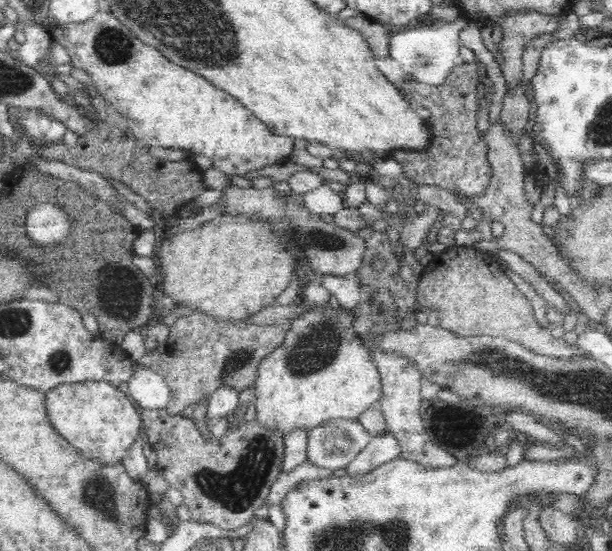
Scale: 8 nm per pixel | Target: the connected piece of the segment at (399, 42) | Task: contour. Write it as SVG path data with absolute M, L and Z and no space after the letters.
M461 17L453 24L432 24L422 20L408 27L395 29L390 37L389 56L397 61L401 69L414 81L439 87L447 81L453 69L461 64L459 33L463 26L467 26L467 23L473 22Z

